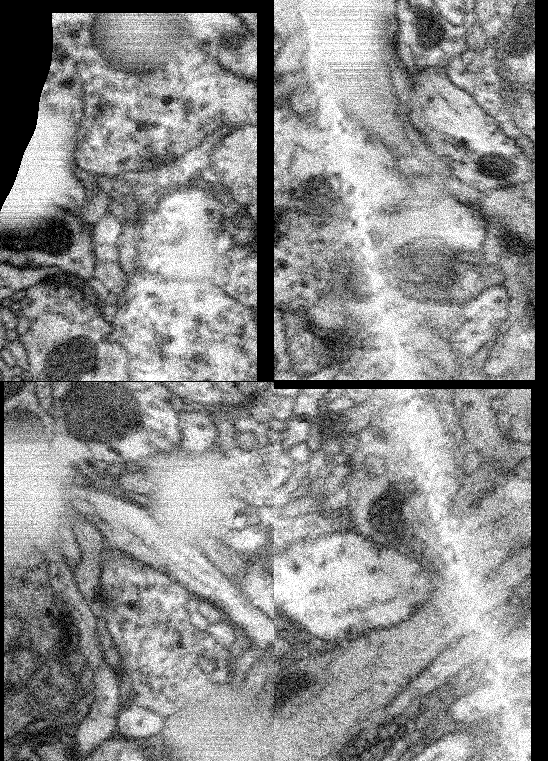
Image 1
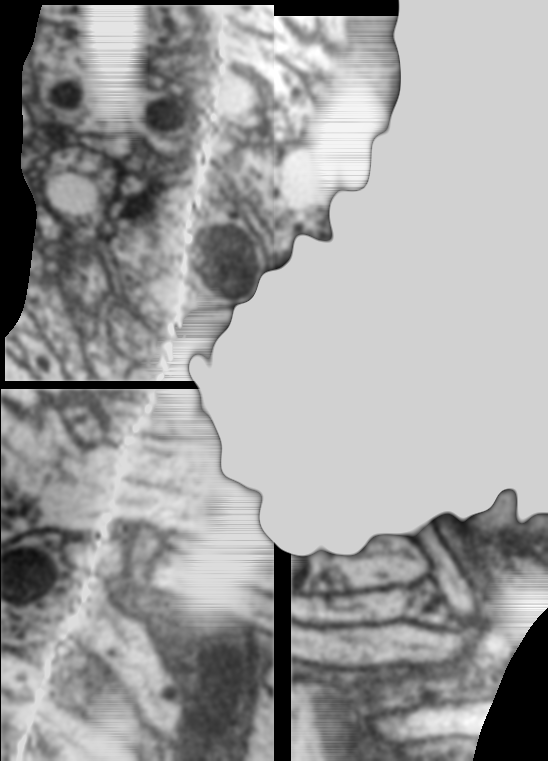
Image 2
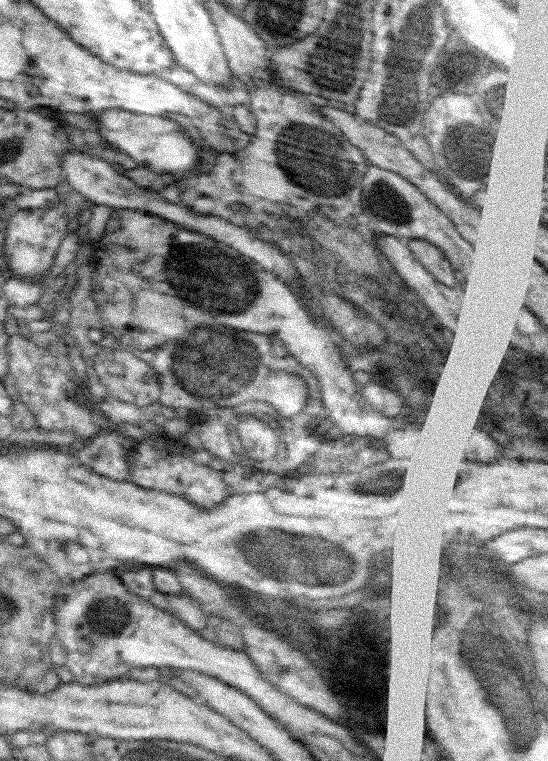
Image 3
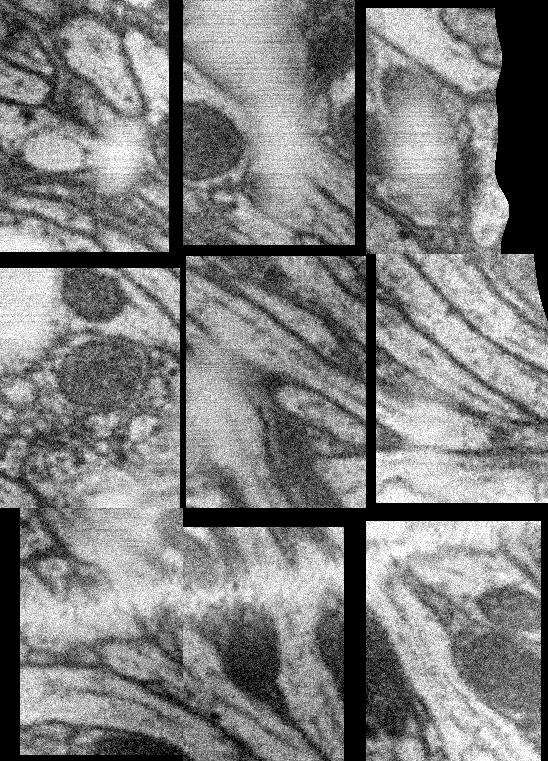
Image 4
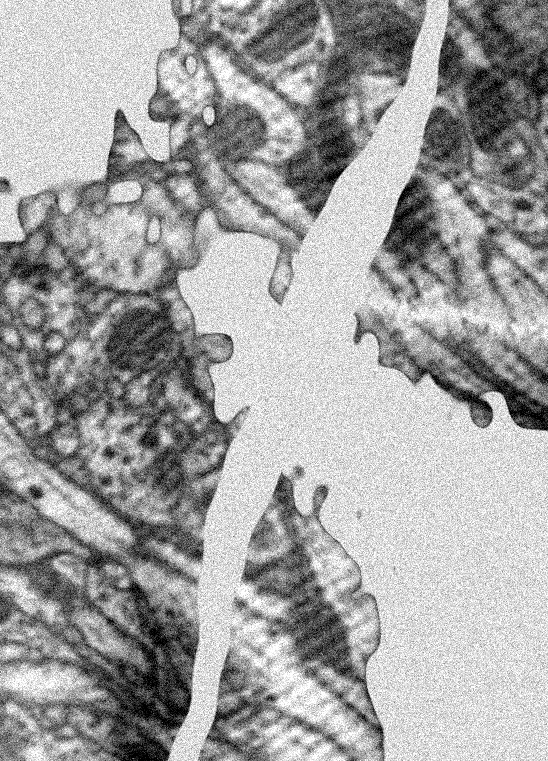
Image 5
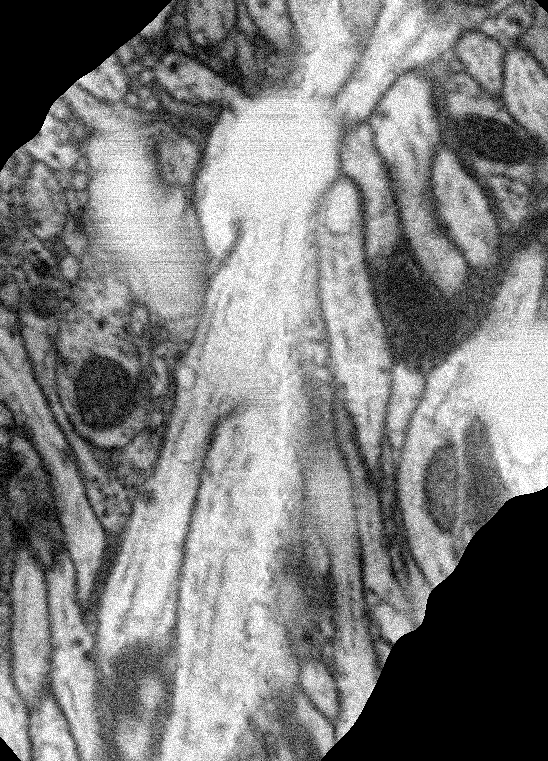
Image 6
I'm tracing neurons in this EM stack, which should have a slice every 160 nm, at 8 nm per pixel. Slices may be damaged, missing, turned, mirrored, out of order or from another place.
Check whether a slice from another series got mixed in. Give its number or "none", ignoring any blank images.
none

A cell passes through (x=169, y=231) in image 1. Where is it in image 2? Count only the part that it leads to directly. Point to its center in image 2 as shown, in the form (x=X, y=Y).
(x=241, y=101)

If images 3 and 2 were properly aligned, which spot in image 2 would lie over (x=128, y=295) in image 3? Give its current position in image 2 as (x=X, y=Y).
(x=149, y=265)

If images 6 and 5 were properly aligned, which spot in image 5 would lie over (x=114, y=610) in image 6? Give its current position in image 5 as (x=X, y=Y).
(x=358, y=642)

